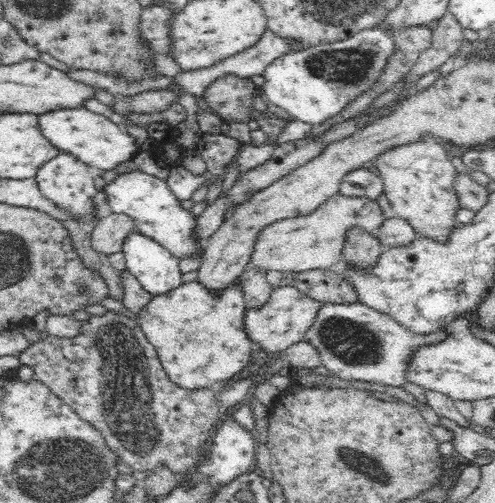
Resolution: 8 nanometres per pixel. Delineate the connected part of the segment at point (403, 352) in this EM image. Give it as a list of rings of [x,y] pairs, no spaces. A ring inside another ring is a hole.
[[[325,303],[315,322],[306,332],[305,340],[313,345],[321,356],[322,365],[342,381],[359,381],[385,387],[403,387],[409,383],[407,368],[413,353],[425,345],[437,344],[449,337],[441,330],[431,334],[415,334],[407,327],[363,303]]]

